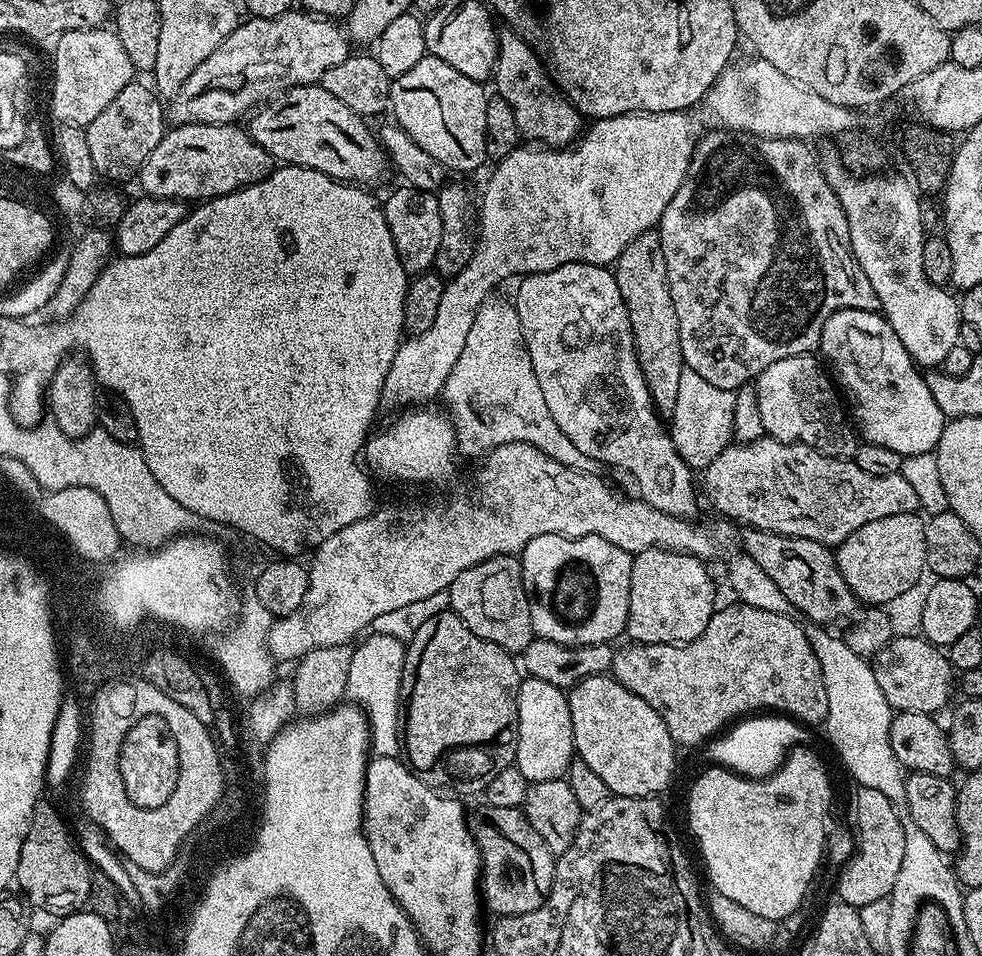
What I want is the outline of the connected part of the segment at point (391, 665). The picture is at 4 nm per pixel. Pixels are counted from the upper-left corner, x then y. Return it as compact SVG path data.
M375 631L368 635L352 648L346 696L364 711L364 717L368 719L371 751L377 756L399 757L402 752L402 689L406 644L398 636L387 636Z

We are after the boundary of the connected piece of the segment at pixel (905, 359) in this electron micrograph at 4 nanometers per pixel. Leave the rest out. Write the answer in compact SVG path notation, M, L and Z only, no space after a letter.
M843 308L830 314L822 326L818 352L830 368L832 363L831 371L834 376L836 371L835 379L846 400L848 395L851 415L860 419L859 435L867 443L887 446L901 458L935 449L942 438L946 413L937 393L935 396L924 381L925 373L879 311Z

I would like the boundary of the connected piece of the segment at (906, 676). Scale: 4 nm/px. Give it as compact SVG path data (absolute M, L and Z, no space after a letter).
M920 634L897 635L881 652L876 653L871 666L886 702L896 712L940 714L948 703L953 703L952 688L954 692L957 673L947 655L939 647L929 644Z

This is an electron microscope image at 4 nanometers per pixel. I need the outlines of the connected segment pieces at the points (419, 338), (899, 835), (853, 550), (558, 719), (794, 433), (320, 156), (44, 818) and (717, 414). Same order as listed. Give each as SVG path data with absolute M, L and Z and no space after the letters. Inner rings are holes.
M687 111L631 112L625 116L611 116L601 120L592 120L589 125L589 128L587 125L582 138L577 139L571 146L565 146L559 150L547 146L517 146L509 156L499 161L493 167L496 169L493 170L492 177L489 178L488 185L484 188L484 197L481 200L479 197L478 200L480 232L478 228L478 239L474 244L472 261L460 273L451 277L445 283L442 290L442 298L438 298L438 315L435 316L430 330L418 332L401 339L400 349L394 354L394 362L390 362L390 370L386 374L386 382L384 383L383 399L387 403L389 400L390 403L397 404L398 409L404 410L409 406L427 405L429 402L432 402L428 400L434 399L435 396L437 399L443 393L446 378L450 378L450 370L454 370L454 362L458 362L458 354L462 354L462 346L466 346L466 338L470 335L470 326L474 326L474 314L478 310L478 306L483 300L488 299L490 293L495 289L492 288L495 284L500 284L507 278L508 272L513 272L516 278L523 278L533 276L539 272L549 272L558 266L566 266L567 264L602 264L612 266L615 265L616 260L622 254L622 250L626 250L626 246L630 246L630 242L634 242L634 238L638 238L638 234L653 231L659 225L666 206L670 206L670 198L674 198L674 194L678 194L678 186L682 186L682 182L688 173L688 167L692 161L692 155L696 149L698 139L695 118Z
M857 787L856 801L852 812L856 815L856 846L848 863L839 869L840 896L845 904L862 909L868 903L886 899L894 890L898 870L902 870L902 854L905 853L905 839L902 823L894 814L893 806L881 791Z
M911 512L866 522L866 526L858 526L858 530L835 549L838 570L861 605L888 606L891 600L906 595L919 582L920 575L925 575L928 566L925 521L920 518Z
M528 676L521 679L514 767L522 770L525 778L534 784L558 780L567 773L575 751L574 726L570 722L567 691L550 686L550 682L542 682L542 678Z
M812 354L782 358L779 362L766 366L766 370L762 370L754 381L762 426L773 440L780 440L784 444L804 444L808 448L818 449L824 456L855 457L857 433L853 425L852 428L848 425L849 417L838 395L837 385L830 379L826 368L824 373L823 367L825 365Z
M320 83L300 84L296 88L285 88L275 98L269 99L263 106L257 107L251 113L250 121L252 120L252 128L250 134L254 138L254 142L258 142L258 146L262 146L262 150L266 150L271 154L273 161L283 162L285 165L296 164L299 168L313 168L322 174L326 174L331 180L343 180L351 182L357 186L372 186L368 184L376 184L383 178L387 172L390 172L390 161L378 139L375 131L371 132L367 128L365 117L359 116L354 110L350 110L350 106L345 106L343 102L338 102L338 98L334 98L334 94L330 94L330 90L323 88Z
M37 803L32 810L32 821L28 824L28 833L22 842L22 854L18 858L15 883L20 884L23 899L33 909L41 908L44 912L67 914L83 909L92 892L93 869L77 841L68 833L62 817L56 813L52 804Z
M684 367L682 370L682 378L678 378L678 402L674 406L674 410L670 414L670 435L674 446L678 450L678 454L693 470L703 470L710 466L710 462L717 456L722 449L727 448L733 443L734 433L732 423L734 422L734 402L735 395L721 388L710 386L706 382L706 378L698 378L698 374L694 374L694 370Z

